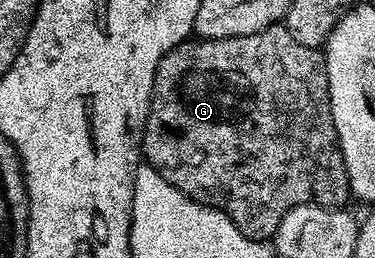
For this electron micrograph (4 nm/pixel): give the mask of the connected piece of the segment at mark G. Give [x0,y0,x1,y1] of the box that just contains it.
[141,25,352,241]

